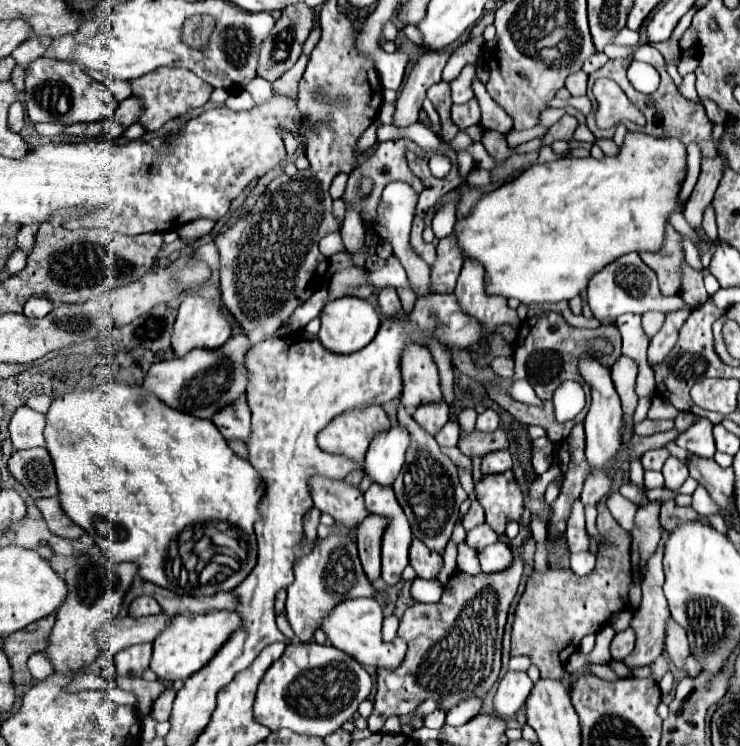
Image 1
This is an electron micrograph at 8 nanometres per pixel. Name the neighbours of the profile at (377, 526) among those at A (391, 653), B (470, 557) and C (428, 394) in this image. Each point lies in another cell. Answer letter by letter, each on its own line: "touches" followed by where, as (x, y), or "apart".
A: apart
B: apart
C: apart

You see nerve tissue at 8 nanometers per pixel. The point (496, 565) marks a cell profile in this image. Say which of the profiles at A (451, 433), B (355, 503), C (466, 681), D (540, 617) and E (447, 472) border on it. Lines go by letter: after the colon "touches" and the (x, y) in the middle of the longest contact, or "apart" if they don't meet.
A: apart
B: apart
C: touches (501, 571)
D: apart
E: apart

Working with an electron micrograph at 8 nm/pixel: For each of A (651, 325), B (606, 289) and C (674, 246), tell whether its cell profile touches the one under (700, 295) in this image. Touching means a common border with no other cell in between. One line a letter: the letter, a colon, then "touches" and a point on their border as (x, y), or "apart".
A: apart
B: touches (685, 301)
C: touches (681, 277)

